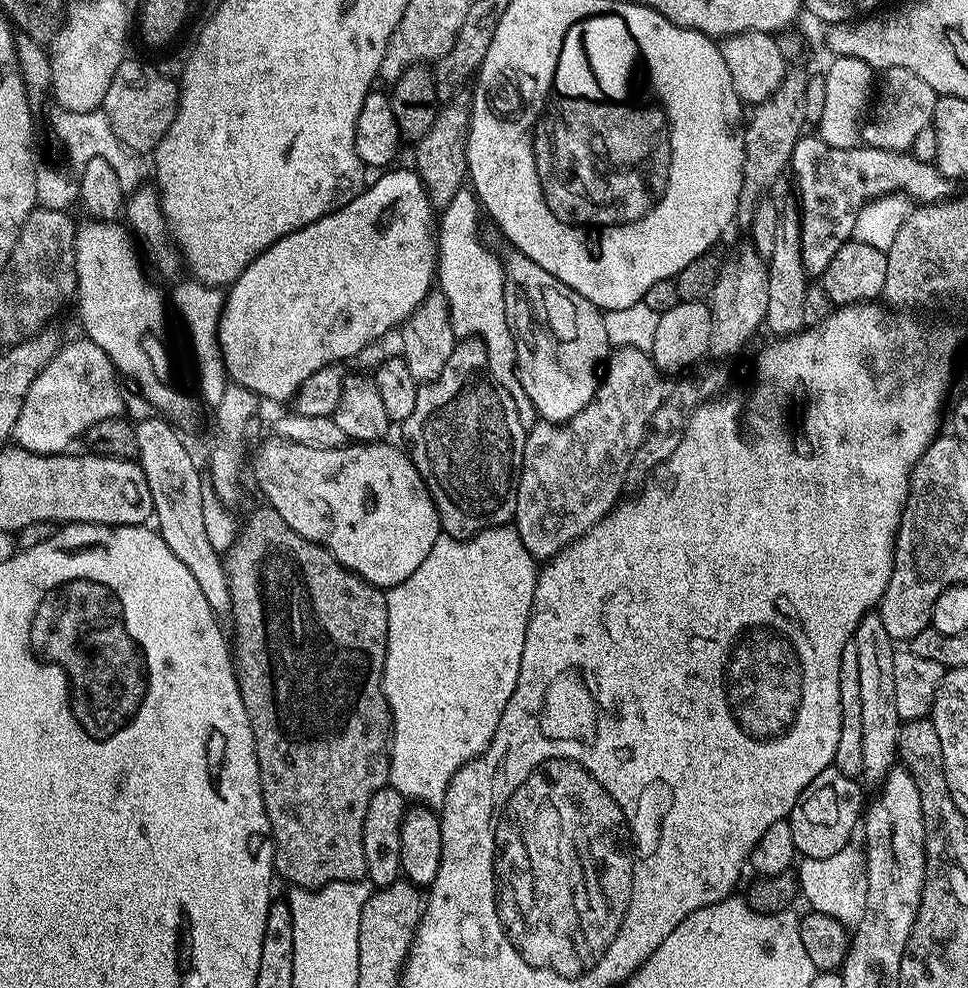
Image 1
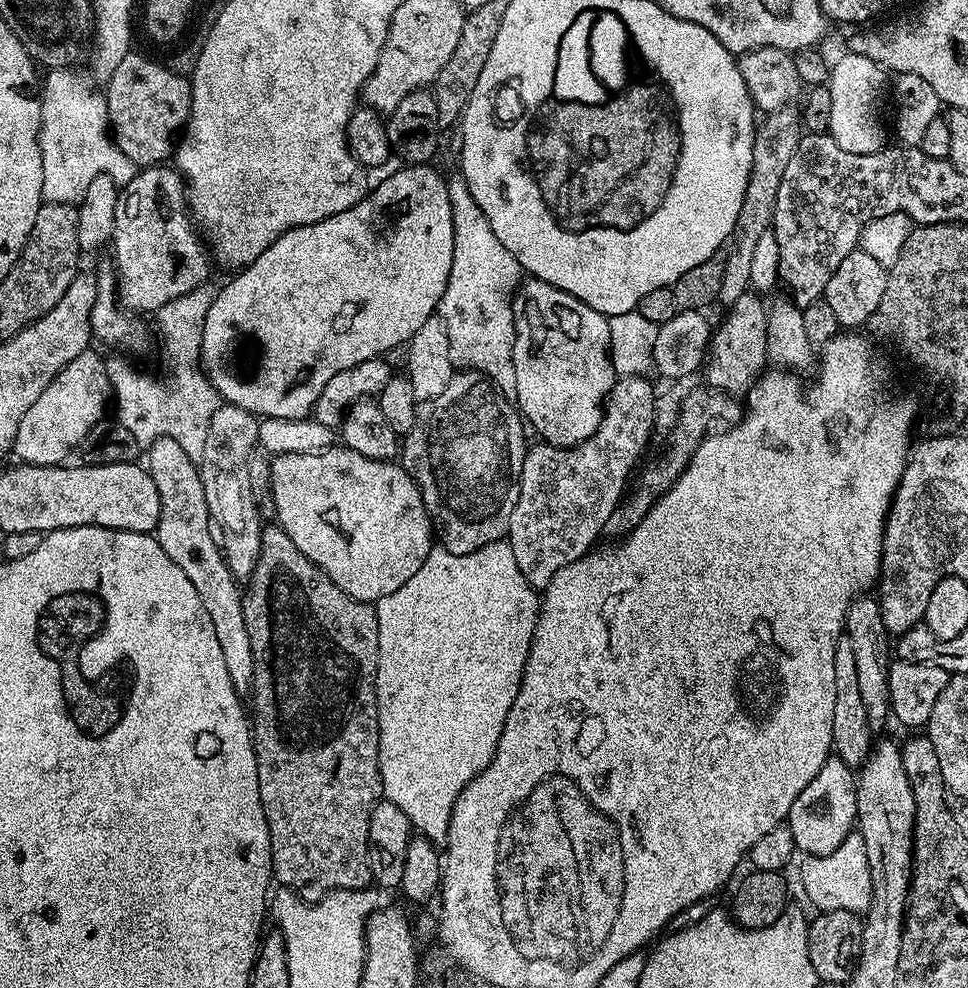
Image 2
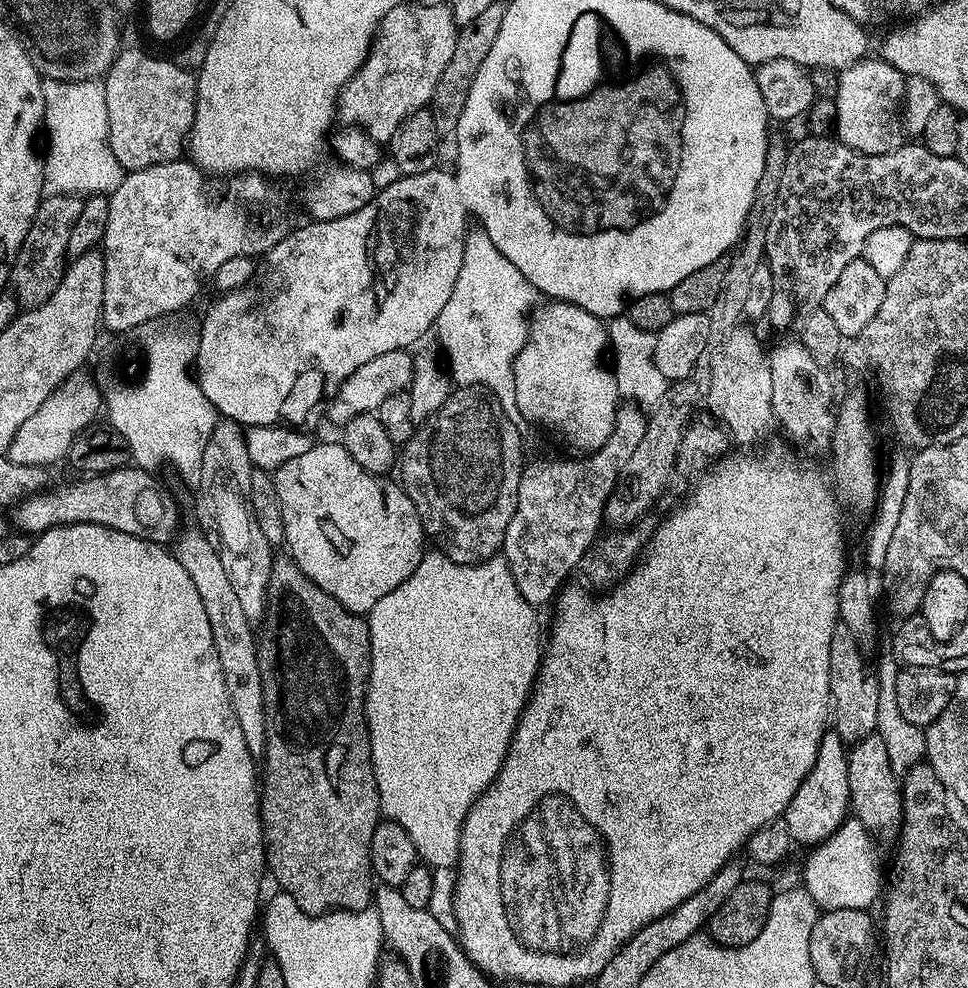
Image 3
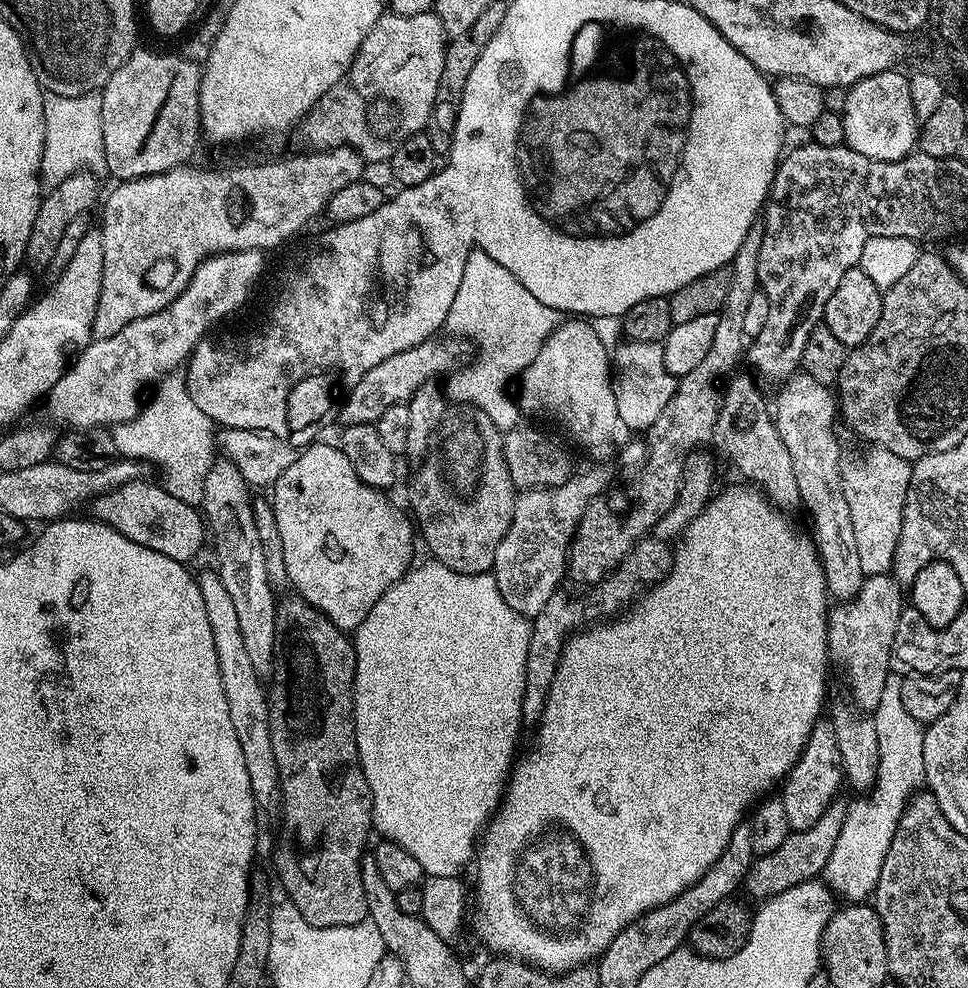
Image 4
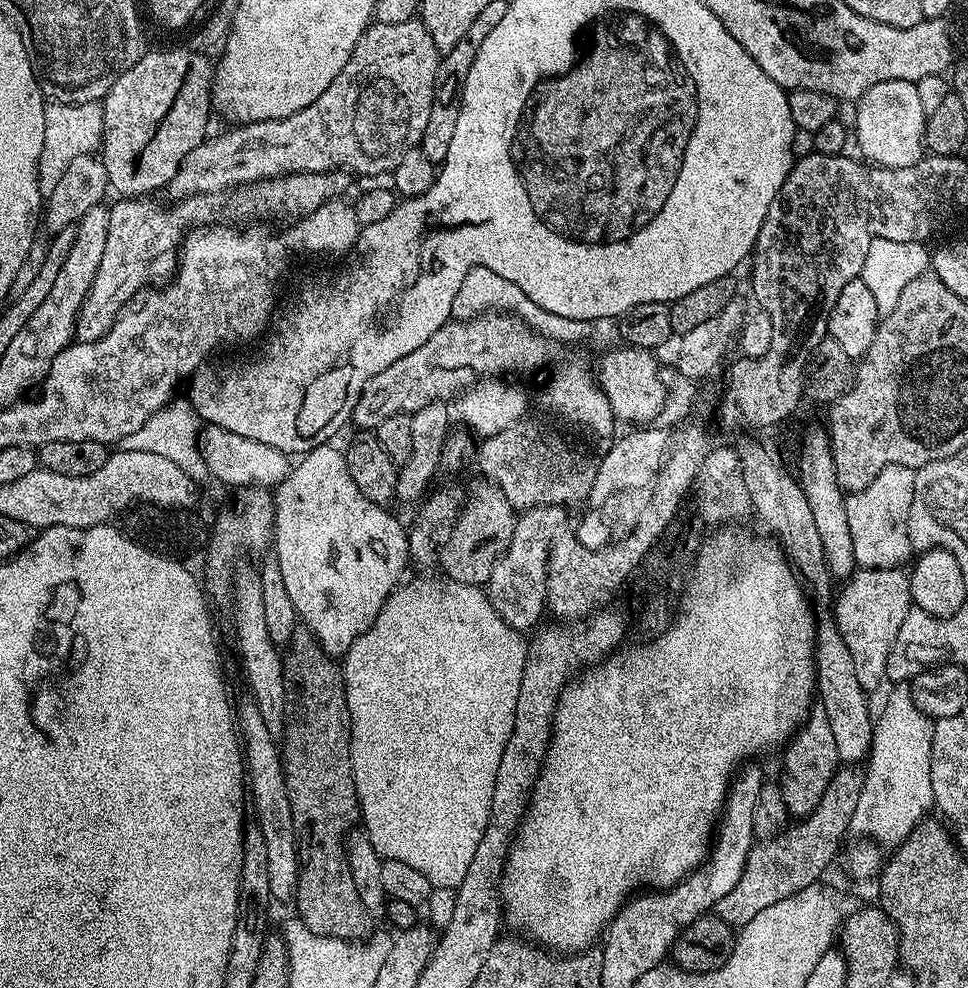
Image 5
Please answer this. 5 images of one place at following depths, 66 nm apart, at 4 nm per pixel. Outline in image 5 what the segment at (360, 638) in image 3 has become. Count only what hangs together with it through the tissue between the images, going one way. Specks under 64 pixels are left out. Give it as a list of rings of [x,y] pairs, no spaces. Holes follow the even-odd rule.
[[[307,630],[295,631],[286,651],[282,656],[286,686],[282,761],[300,853],[294,905],[300,911],[300,921],[314,934],[360,942],[369,935],[370,917],[358,898],[344,853],[344,838],[360,818],[352,777],[344,673]]]

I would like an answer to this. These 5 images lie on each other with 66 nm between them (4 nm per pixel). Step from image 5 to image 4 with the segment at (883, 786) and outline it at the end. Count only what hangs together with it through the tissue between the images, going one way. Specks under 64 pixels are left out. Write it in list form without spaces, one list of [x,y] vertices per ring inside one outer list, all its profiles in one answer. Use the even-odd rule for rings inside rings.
[[[889,674],[882,690],[882,698],[878,701],[875,712],[871,713],[874,730],[878,730],[878,774],[874,786],[867,794],[856,798],[860,800],[848,804],[846,822],[842,822],[838,842],[834,842],[834,850],[831,851],[830,860],[826,862],[822,873],[824,883],[844,902],[864,902],[875,893],[878,874],[882,874],[882,862],[886,862],[886,850],[890,850],[890,842],[894,842],[894,830],[898,830],[898,822],[902,818],[904,808],[908,801],[925,787],[922,762],[925,725],[918,718],[913,718],[902,703],[900,681],[899,675]]]

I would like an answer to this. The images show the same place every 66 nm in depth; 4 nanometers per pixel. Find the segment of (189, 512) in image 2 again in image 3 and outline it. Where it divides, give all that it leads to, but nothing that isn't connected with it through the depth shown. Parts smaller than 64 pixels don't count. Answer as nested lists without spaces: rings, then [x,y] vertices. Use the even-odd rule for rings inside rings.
[[[188,528],[183,532],[184,529],[174,540],[175,558],[182,570],[190,574],[190,582],[194,582],[198,598],[202,598],[206,619],[210,621],[210,634],[214,634],[214,650],[218,650],[218,663],[222,666],[222,682],[226,682],[230,707],[234,710],[234,718],[238,718],[242,738],[246,738],[246,750],[250,750],[254,758],[263,757],[266,750],[266,714],[262,698],[262,670],[258,670],[256,656],[257,633],[253,625],[249,624],[246,613],[242,611],[242,606],[234,595],[215,543],[196,528]]]

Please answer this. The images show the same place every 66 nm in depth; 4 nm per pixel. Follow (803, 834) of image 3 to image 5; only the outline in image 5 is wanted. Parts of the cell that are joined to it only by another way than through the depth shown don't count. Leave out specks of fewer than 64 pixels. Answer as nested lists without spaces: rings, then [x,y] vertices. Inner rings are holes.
[[[816,706],[809,711],[808,719],[788,741],[782,755],[784,765],[778,777],[782,798],[786,798],[786,806],[793,817],[803,818],[818,806],[818,802],[822,802],[822,794],[826,794],[830,778],[834,778],[836,769],[842,764],[838,746],[834,746],[834,733],[830,731],[830,718],[826,718],[824,708]]]

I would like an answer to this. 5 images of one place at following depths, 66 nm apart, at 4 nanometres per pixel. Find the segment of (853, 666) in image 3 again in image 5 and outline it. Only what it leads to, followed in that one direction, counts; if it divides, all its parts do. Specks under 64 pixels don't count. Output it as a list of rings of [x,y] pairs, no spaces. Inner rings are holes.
[[[899,567],[890,569],[861,568],[843,581],[844,589],[836,600],[834,619],[842,638],[854,658],[854,674],[864,689],[872,690],[886,677],[886,658],[894,655],[902,618],[913,607],[909,573]]]

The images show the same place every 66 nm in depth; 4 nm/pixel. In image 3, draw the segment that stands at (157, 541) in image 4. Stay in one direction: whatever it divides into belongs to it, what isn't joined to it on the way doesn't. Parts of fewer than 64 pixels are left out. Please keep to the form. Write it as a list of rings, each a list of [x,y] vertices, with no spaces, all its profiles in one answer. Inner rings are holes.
[[[125,466],[120,469],[115,469],[112,472],[102,473],[100,475],[89,475],[87,478],[80,478],[84,480],[76,480],[73,484],[64,484],[61,488],[55,488],[55,486],[49,487],[47,490],[43,492],[36,492],[32,496],[26,496],[23,500],[19,501],[11,509],[10,512],[10,520],[13,525],[21,533],[25,534],[39,534],[41,532],[49,532],[52,528],[61,528],[63,524],[97,524],[98,526],[106,526],[110,530],[118,530],[122,534],[130,534],[131,536],[137,536],[138,538],[142,538],[143,540],[151,540],[153,544],[159,544],[161,546],[167,545],[168,543],[177,535],[178,527],[176,528],[176,523],[179,522],[180,516],[176,513],[176,504],[172,501],[172,496],[167,492],[166,489],[163,488],[162,485],[159,484],[158,481],[155,480],[153,473],[151,471],[145,470],[143,468],[138,468],[135,466]]]

